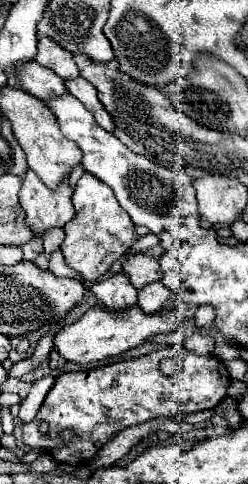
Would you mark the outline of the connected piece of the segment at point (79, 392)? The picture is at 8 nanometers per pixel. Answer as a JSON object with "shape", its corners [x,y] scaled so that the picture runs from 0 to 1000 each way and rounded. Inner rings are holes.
{"shape":[[[738,711],[673,715],[536,744],[496,744],[343,769],[246,769],[141,868],[93,876],[93,913],[125,926],[198,934],[230,955],[327,963],[359,955],[423,913],[440,913],[480,888],[512,880],[577,876],[609,864],[738,860],[867,843],[915,818],[923,793],[923,769],[875,736],[786,731]],[[665,740],[706,740],[730,748],[730,764],[706,777],[649,773],[641,748]],[[165,872],[198,876],[198,901],[157,897]],[[262,884],[302,893],[286,913],[262,913],[238,901],[238,893]]]}

